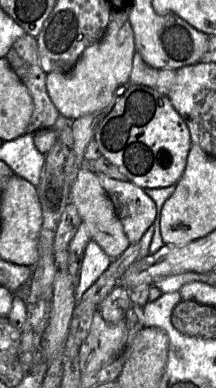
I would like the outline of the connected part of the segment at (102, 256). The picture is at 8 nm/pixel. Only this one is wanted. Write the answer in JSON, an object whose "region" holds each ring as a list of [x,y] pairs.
{"region":[[[91,239],[85,249],[80,275],[74,287],[75,304],[80,301],[111,263],[112,259]]]}

